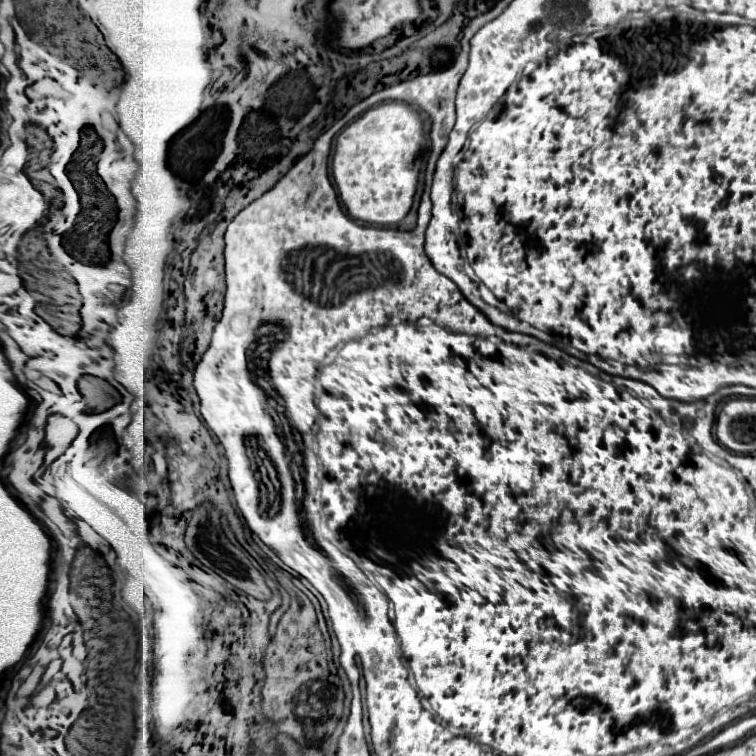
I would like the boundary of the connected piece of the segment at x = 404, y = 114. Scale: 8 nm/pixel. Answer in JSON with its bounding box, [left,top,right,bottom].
[332,102,424,226]

